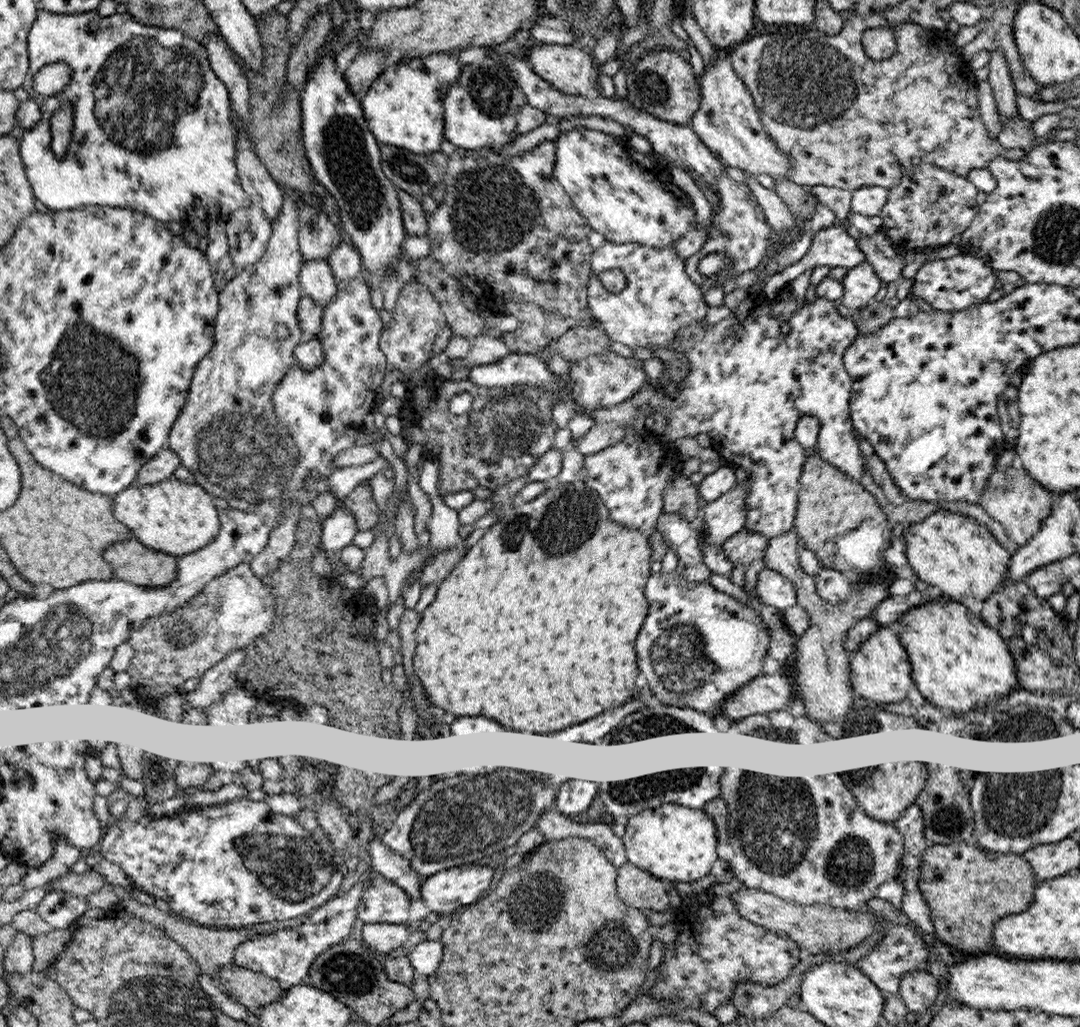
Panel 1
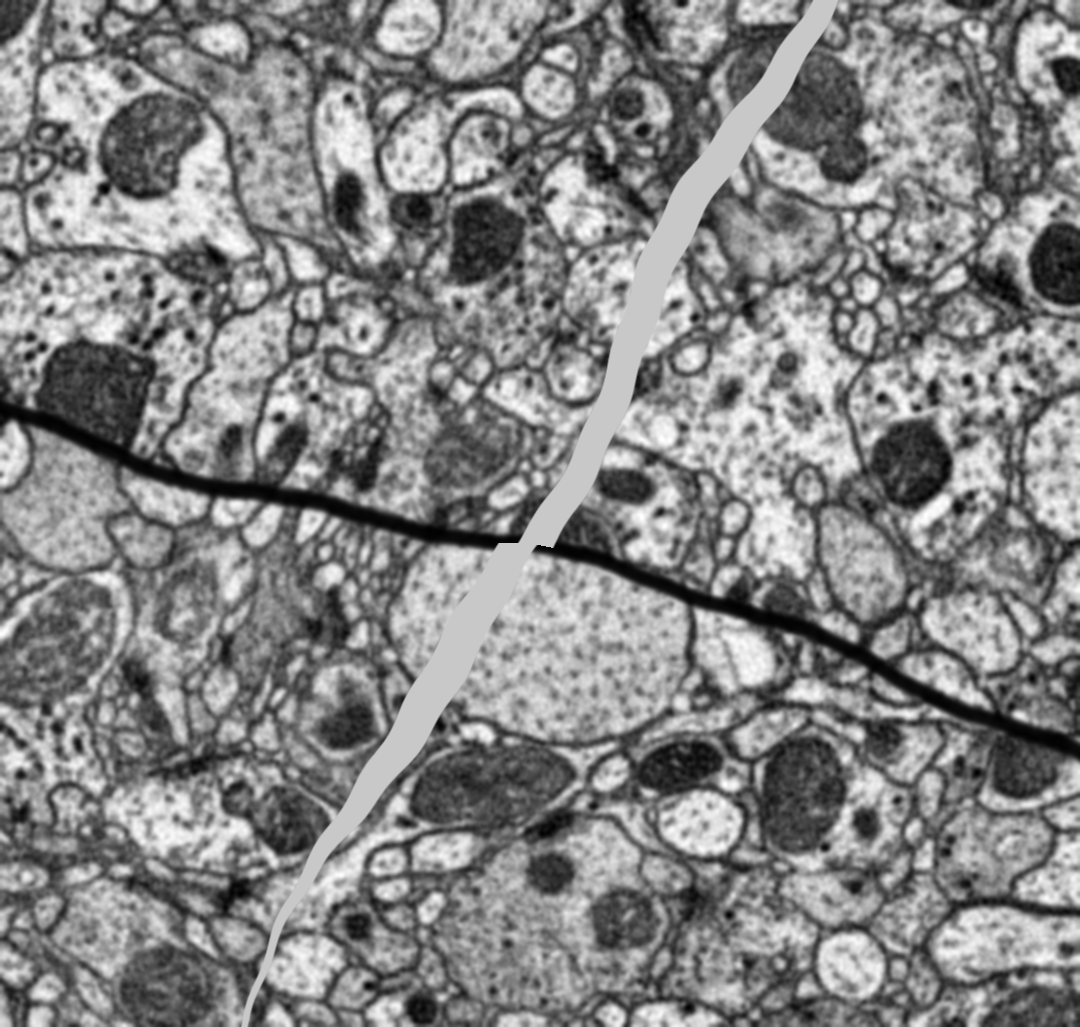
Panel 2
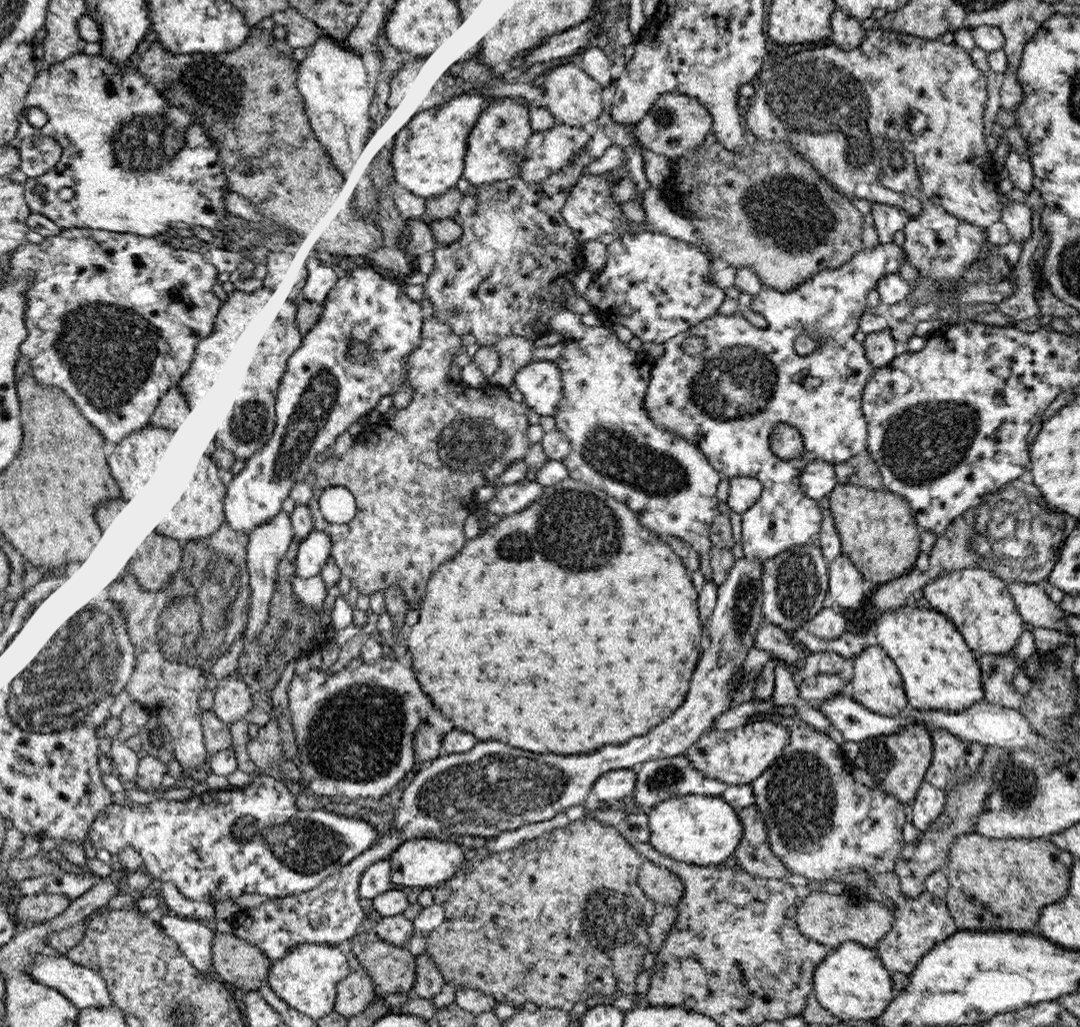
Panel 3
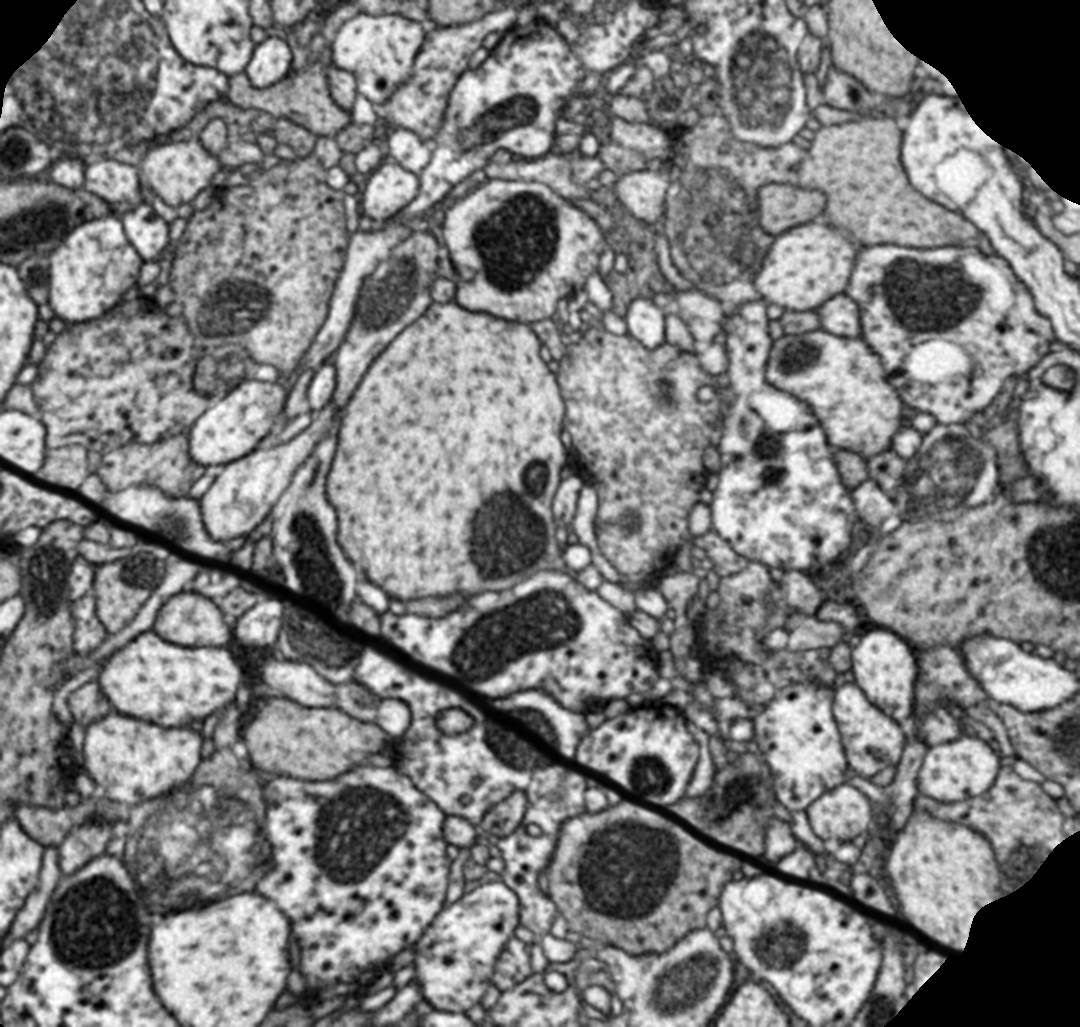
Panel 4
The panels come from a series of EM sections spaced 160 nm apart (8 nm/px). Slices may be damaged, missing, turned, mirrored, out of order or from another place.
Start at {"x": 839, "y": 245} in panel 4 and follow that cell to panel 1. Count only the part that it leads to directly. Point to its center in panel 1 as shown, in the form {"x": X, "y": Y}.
{"x": 174, "y": 518}

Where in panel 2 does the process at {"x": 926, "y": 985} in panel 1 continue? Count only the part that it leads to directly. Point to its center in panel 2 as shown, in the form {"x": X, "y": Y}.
{"x": 923, "y": 984}

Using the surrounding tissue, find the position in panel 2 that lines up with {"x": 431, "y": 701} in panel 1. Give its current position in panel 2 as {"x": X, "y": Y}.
{"x": 401, "y": 682}

